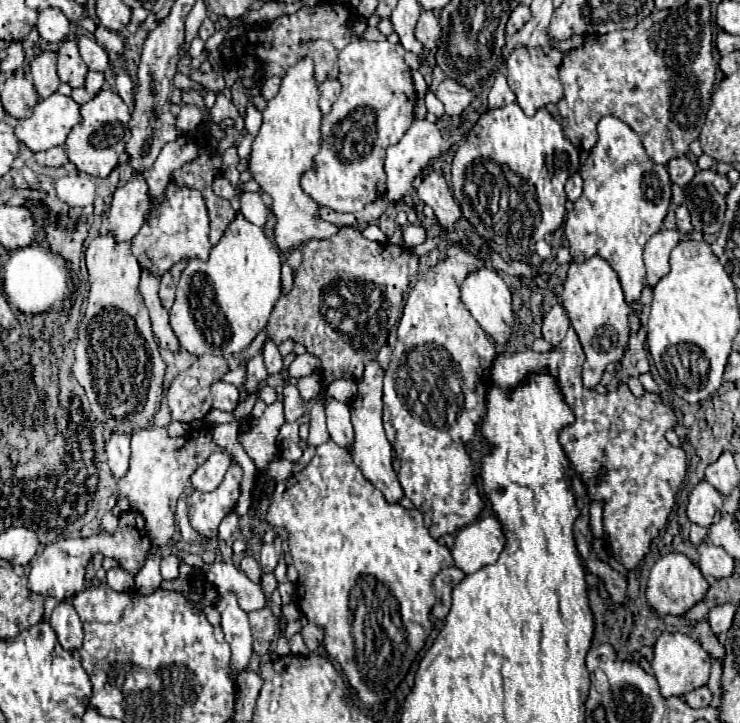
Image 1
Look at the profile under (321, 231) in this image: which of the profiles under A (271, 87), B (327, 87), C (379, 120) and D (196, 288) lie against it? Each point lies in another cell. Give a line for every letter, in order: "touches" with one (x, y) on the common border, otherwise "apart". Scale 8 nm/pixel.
A: touches (278, 90)
B: touches (318, 100)
C: touches (312, 166)
D: touches (277, 247)

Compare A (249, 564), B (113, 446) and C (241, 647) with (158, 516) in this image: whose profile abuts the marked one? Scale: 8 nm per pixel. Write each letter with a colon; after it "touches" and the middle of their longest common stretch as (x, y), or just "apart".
A: apart
B: touches (129, 458)
C: apart

